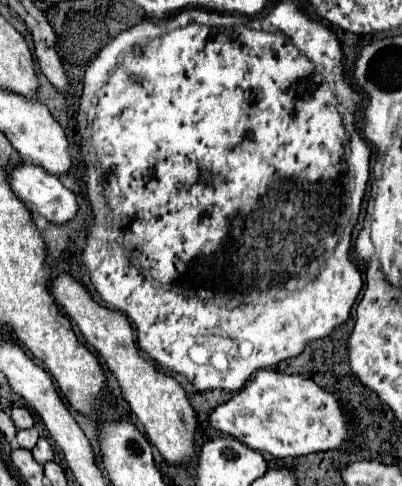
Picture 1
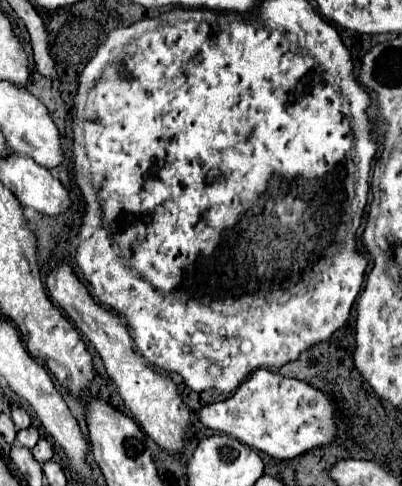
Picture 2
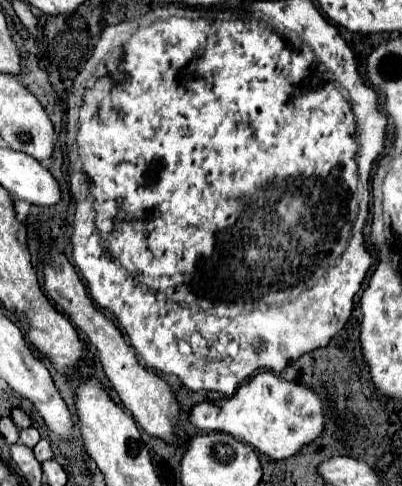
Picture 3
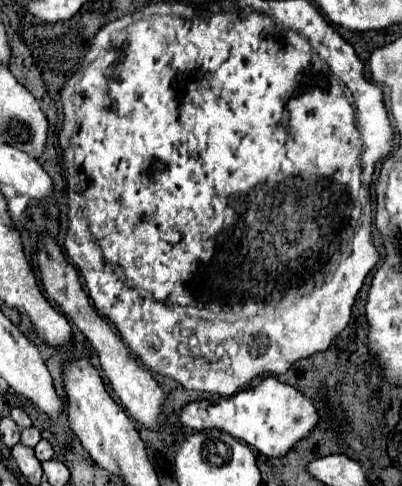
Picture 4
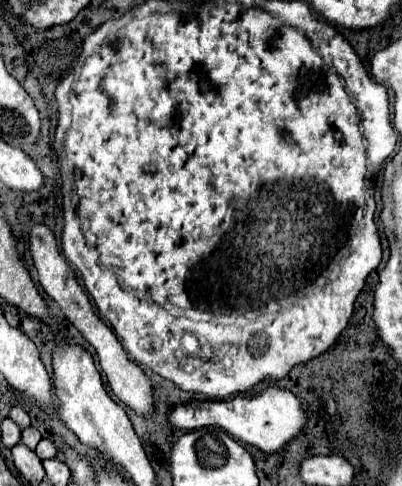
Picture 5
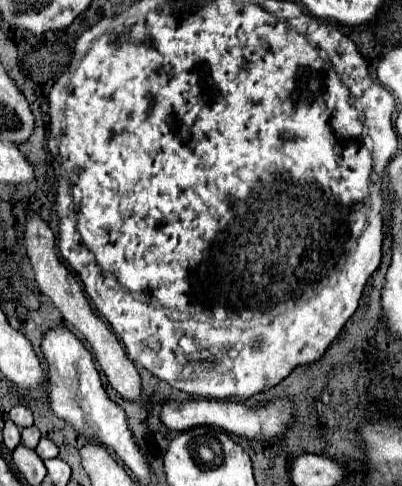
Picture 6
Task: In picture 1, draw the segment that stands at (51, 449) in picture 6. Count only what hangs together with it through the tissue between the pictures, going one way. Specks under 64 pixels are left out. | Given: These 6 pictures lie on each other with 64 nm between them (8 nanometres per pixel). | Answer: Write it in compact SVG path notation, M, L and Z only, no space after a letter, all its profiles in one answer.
M40 438L40 440L36 442L36 446L32 448L32 454L34 454L34 458L36 458L40 464L46 464L46 462L50 462L50 460L54 458L52 446L50 446L50 442L48 442L46 438Z

